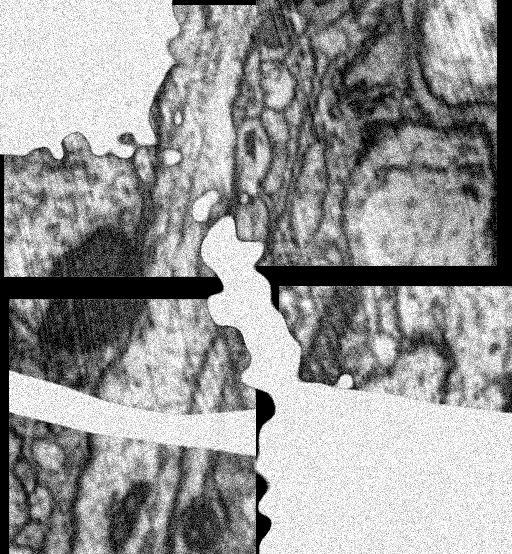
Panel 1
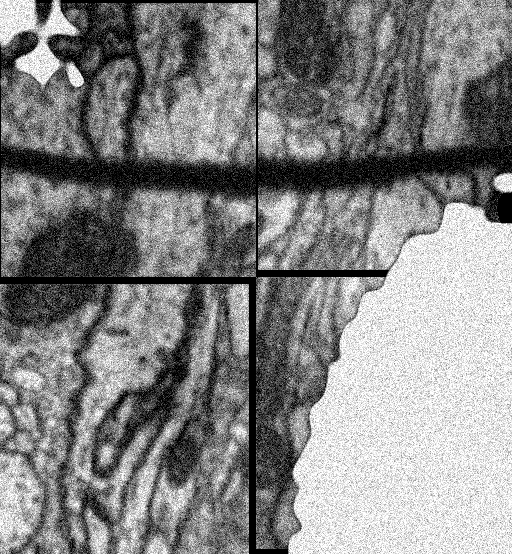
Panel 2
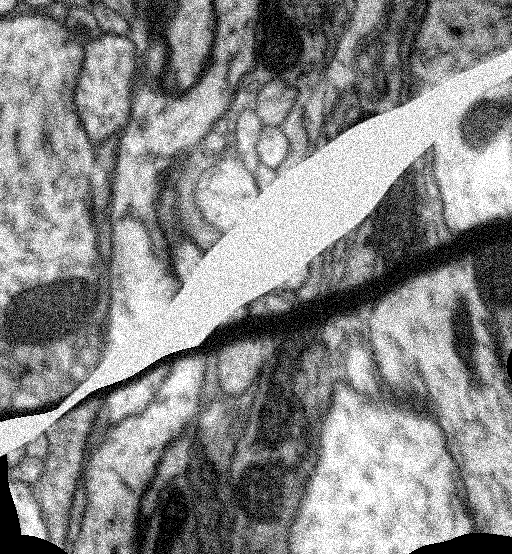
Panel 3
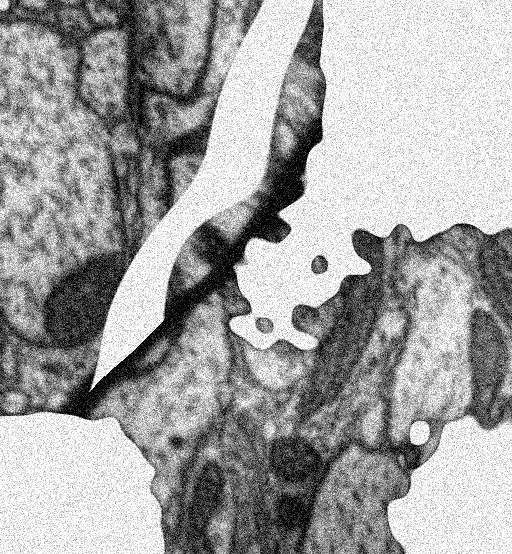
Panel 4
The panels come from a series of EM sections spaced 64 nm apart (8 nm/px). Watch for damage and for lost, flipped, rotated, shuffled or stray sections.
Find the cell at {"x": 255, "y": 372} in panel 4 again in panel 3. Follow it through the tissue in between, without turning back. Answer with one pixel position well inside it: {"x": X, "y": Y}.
{"x": 245, "y": 348}

